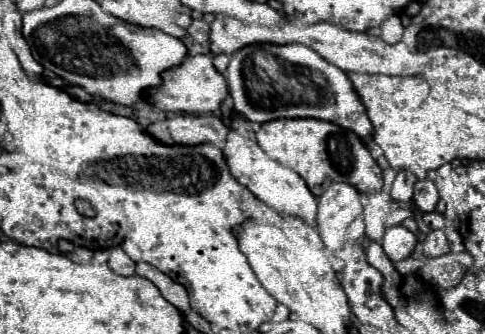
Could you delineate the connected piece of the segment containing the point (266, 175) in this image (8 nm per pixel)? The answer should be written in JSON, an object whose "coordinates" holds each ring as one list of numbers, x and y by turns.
{"coordinates":[[229,129,229,135,225,139,223,145,223,159,227,163,229,173,243,185,247,187,259,201,263,201,265,205,273,207,277,213,283,215,297,215,303,217,305,221,313,223,315,221,315,211,317,211,317,203,315,197,309,193,305,181,289,167,281,165,275,159,269,157,257,157,251,147,247,145,245,137,239,135,235,129]]}

